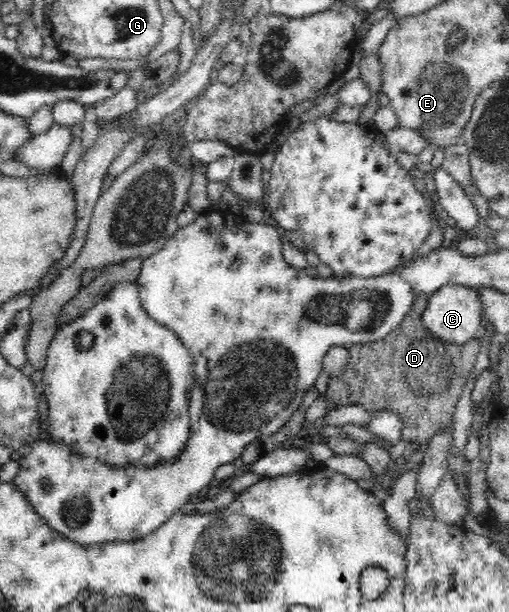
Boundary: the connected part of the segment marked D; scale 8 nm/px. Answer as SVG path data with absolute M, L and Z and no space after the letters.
M418 295L412 301L411 309L404 315L401 323L382 340L343 346L348 350L349 357L345 369L337 375L328 377L325 390L328 410L346 404L364 405L369 413L390 408L402 417L402 439L407 440L409 446L411 442L419 444L430 441L438 432L453 424L452 413L472 376L478 354L482 350L482 339L471 338L464 344L448 344L422 328L421 314L428 297Z

